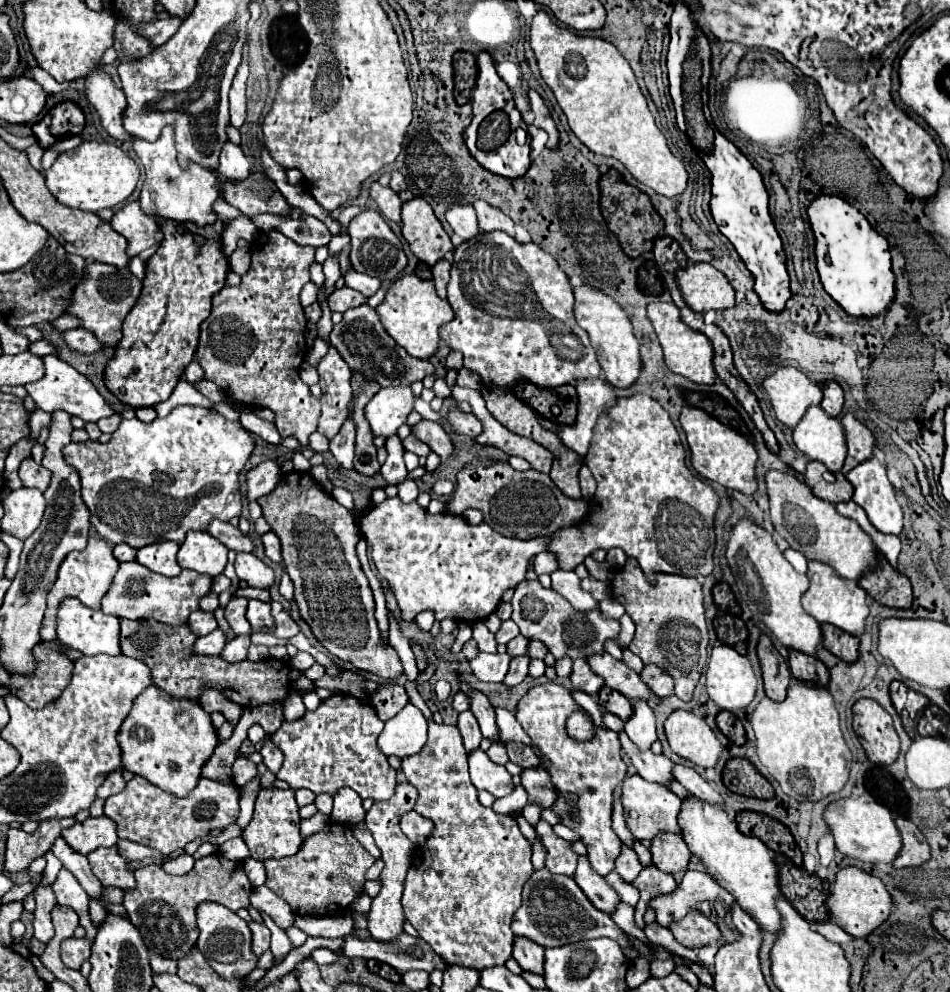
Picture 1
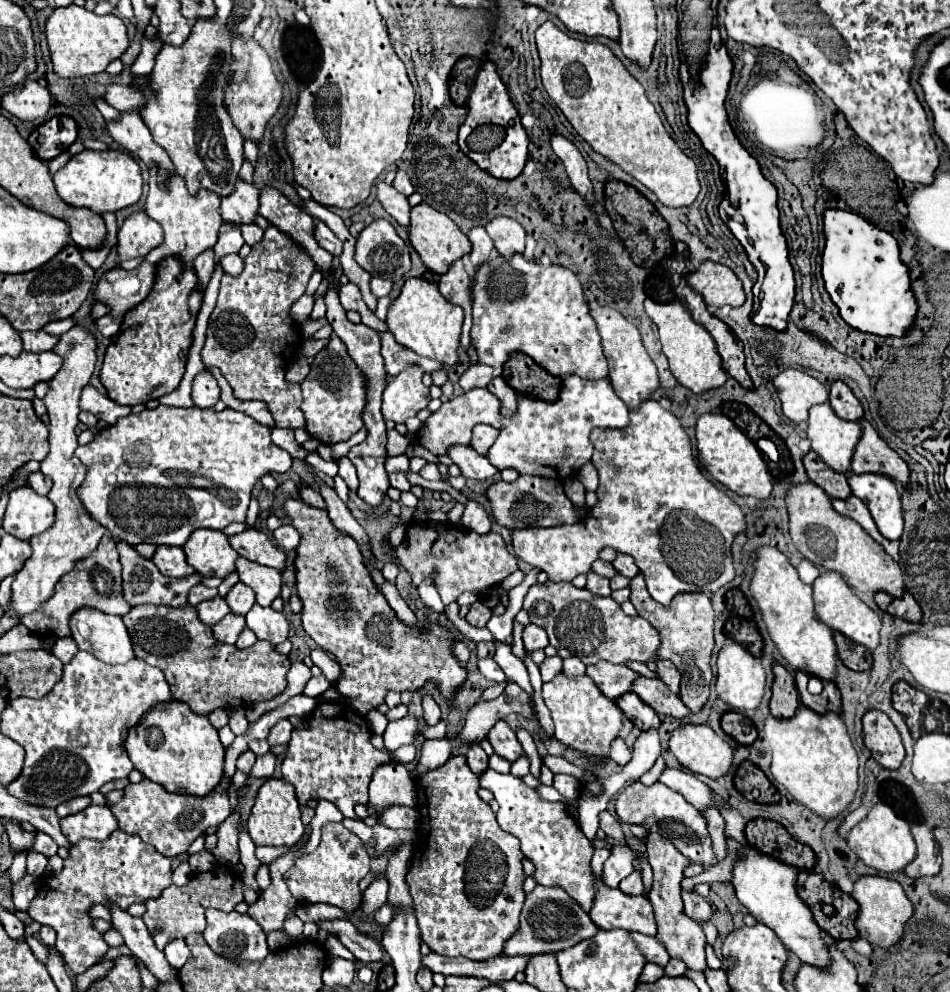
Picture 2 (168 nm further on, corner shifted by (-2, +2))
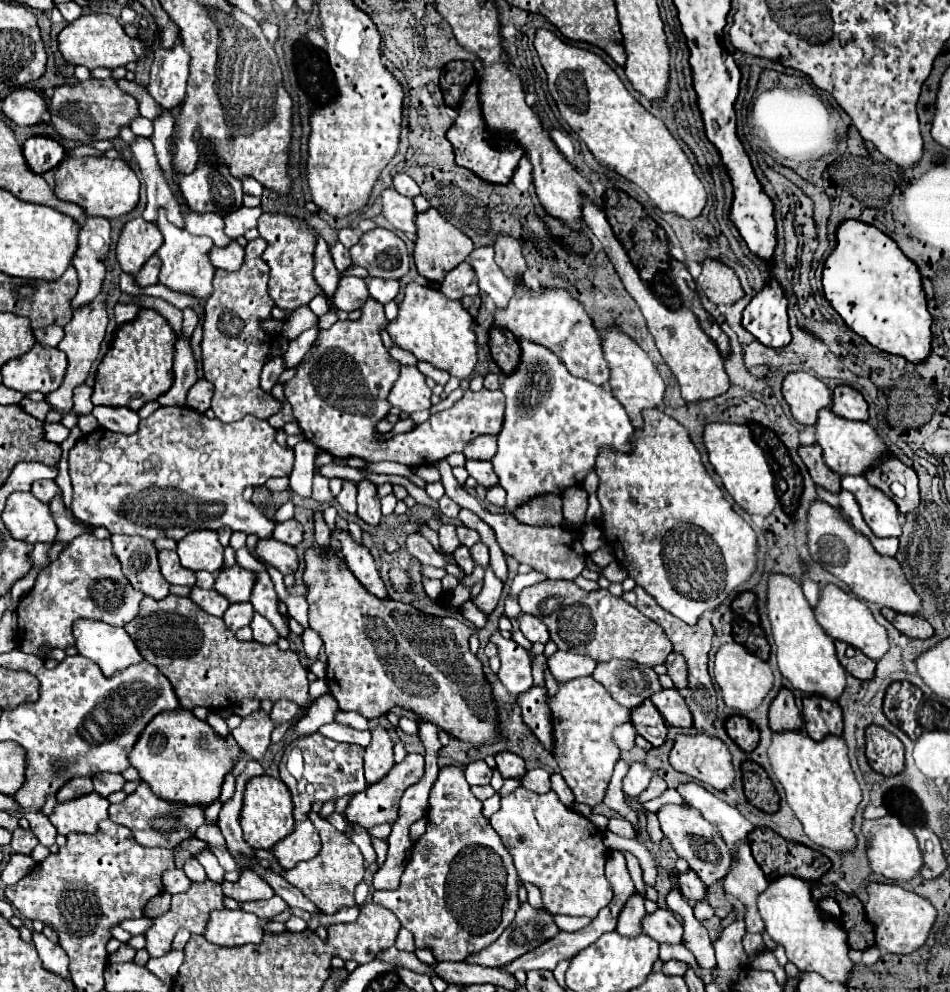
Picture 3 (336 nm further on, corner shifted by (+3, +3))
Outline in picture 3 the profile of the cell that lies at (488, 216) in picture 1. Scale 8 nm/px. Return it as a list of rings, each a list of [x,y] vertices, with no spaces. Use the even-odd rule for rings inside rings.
[[[498,236],[496,240],[496,262],[502,268],[502,272],[510,278],[520,282],[522,274],[526,272],[526,262],[522,256],[522,246],[512,236]]]

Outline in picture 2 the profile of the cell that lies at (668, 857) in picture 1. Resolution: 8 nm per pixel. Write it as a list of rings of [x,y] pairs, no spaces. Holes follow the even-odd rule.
[[[649,833],[647,837],[647,859],[649,865],[653,867],[653,887],[649,893],[649,901],[655,909],[655,923],[657,923],[657,939],[663,943],[663,947],[667,949],[667,953],[675,959],[681,959],[689,969],[697,969],[697,971],[705,971],[707,963],[705,963],[705,937],[703,937],[703,929],[699,923],[695,923],[693,919],[689,919],[687,915],[683,915],[683,901],[681,901],[681,879],[685,869],[691,865],[691,861],[687,861],[687,857],[683,857],[679,853],[679,849],[675,849],[675,845],[671,845],[671,841],[667,841],[665,837],[661,837],[659,833]]]

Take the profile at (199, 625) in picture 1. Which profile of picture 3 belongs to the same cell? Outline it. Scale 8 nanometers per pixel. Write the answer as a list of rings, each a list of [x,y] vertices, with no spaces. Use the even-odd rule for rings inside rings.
[[[194,586],[190,590],[190,600],[196,602],[204,612],[218,616],[218,618],[222,618],[226,608],[230,606],[230,602],[222,594],[218,594],[216,590],[204,590],[204,588],[198,588],[198,586]]]

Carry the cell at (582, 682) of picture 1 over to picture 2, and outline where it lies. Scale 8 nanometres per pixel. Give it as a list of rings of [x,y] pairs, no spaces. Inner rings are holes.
[[[603,661],[603,665],[589,665],[587,675],[595,681],[595,685],[599,685],[599,689],[603,689],[603,695],[611,699],[631,691],[631,683],[637,677],[637,673],[629,667],[613,665],[607,661]]]

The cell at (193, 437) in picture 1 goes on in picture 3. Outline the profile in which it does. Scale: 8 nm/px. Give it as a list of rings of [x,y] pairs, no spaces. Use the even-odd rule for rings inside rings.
[[[186,406],[158,408],[150,418],[140,422],[138,432],[132,436],[98,428],[92,434],[82,436],[70,450],[68,464],[74,486],[70,510],[80,522],[104,526],[112,534],[138,534],[148,540],[182,540],[186,534],[196,530],[196,520],[198,530],[218,530],[220,526],[230,526],[234,532],[240,530],[256,534],[260,540],[272,538],[276,524],[268,520],[252,502],[246,502],[242,492],[246,486],[262,486],[268,478],[290,476],[294,450],[290,446],[280,446],[274,436],[276,430],[266,420],[244,416],[238,422],[224,424],[218,418],[210,420]]]

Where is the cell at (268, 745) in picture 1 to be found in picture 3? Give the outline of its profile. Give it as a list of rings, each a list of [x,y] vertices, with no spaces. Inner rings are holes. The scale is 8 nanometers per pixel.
[[[278,700],[274,702],[272,706],[272,712],[270,712],[270,718],[280,724],[280,722],[286,722],[286,720],[292,720],[296,714],[300,712],[300,706],[290,702],[290,700]]]

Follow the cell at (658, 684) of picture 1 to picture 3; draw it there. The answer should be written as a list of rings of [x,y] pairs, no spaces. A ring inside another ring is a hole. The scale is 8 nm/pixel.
[[[672,652],[666,660],[666,668],[668,668],[668,676],[674,680],[676,688],[678,690],[684,690],[688,680],[686,680],[686,674],[688,674],[688,666],[686,666],[686,660],[684,656],[678,656],[676,652]]]

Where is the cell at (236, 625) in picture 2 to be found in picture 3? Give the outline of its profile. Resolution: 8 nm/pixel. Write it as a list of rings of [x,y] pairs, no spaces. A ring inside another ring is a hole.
[[[244,602],[244,604],[230,604],[230,608],[226,610],[224,614],[224,622],[226,626],[236,632],[238,628],[242,626],[248,626],[250,620],[254,616],[254,606],[250,602]]]

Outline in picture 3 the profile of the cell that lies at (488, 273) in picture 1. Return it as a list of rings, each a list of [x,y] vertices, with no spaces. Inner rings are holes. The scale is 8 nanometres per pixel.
[[[518,284],[518,294],[514,296],[514,300],[510,300],[510,306],[506,310],[496,312],[494,324],[498,328],[510,330],[514,336],[524,336],[536,344],[550,348],[572,372],[572,376],[584,378],[598,386],[608,382],[610,372],[608,372],[608,362],[604,360],[602,354],[598,332],[590,316],[584,312],[582,304],[574,300],[566,290],[554,288],[554,290],[526,292],[524,286]]]

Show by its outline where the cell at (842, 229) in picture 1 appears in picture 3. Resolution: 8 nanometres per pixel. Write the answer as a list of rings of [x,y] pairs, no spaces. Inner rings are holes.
[[[846,220],[838,232],[836,232],[838,244],[834,252],[826,258],[824,266],[824,294],[832,308],[842,316],[848,328],[852,328],[856,334],[866,338],[874,348],[904,356],[912,364],[924,362],[932,352],[932,316],[926,308],[926,294],[922,288],[922,276],[918,272],[918,266],[902,254],[902,250],[896,246],[896,242],[880,232],[874,226],[868,226],[858,220]]]

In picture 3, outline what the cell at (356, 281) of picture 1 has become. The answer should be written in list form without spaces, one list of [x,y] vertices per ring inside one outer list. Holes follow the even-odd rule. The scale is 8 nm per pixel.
[[[370,278],[368,280],[370,298],[374,298],[380,304],[388,304],[398,296],[400,282],[398,280],[382,280],[382,278]]]

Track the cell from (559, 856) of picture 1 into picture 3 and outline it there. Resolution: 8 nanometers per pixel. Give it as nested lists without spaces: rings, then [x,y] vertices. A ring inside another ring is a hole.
[[[518,786],[502,798],[502,806],[490,816],[490,824],[512,854],[520,882],[538,886],[542,904],[550,914],[594,918],[600,908],[610,904],[614,894],[604,876],[604,864],[608,860],[604,832],[594,828],[582,814],[566,808],[556,792],[536,794]]]

